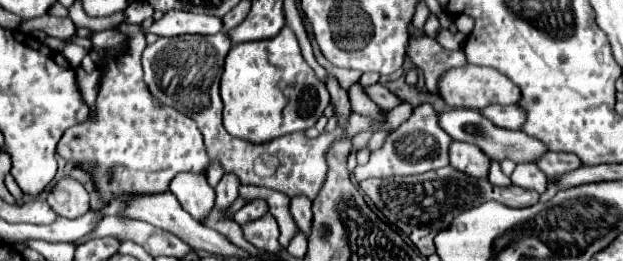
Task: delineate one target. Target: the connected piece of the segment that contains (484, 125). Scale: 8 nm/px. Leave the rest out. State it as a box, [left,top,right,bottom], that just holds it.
[439,110,545,162]

